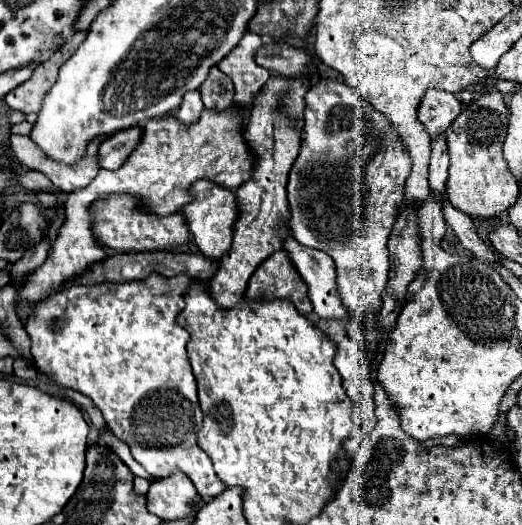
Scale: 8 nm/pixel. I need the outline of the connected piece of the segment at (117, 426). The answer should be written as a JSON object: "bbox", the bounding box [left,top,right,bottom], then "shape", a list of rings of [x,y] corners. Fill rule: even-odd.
{"bbox":[27,274,225,502],"shape":[[[151,274],[141,282],[71,286],[39,306],[37,316],[27,322],[27,334],[31,338],[31,356],[35,368],[51,382],[91,398],[105,416],[111,432],[131,448],[133,458],[149,472],[151,478],[165,478],[173,468],[177,468],[195,484],[197,492],[207,502],[219,496],[225,486],[213,472],[211,458],[195,442],[195,436],[203,426],[203,416],[197,398],[197,382],[185,350],[189,334],[175,322],[175,311],[185,307],[183,296],[189,284],[191,278],[187,274],[177,274],[170,278]],[[55,318],[63,320],[61,332],[49,330],[49,320]]]}

